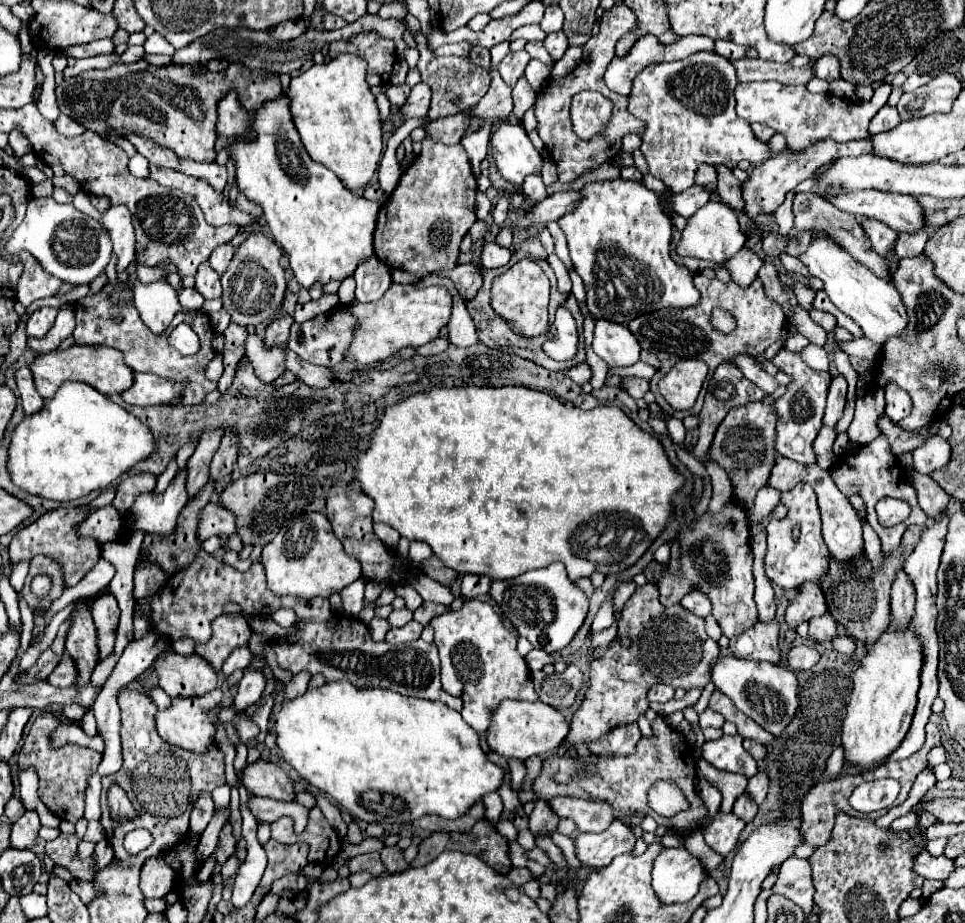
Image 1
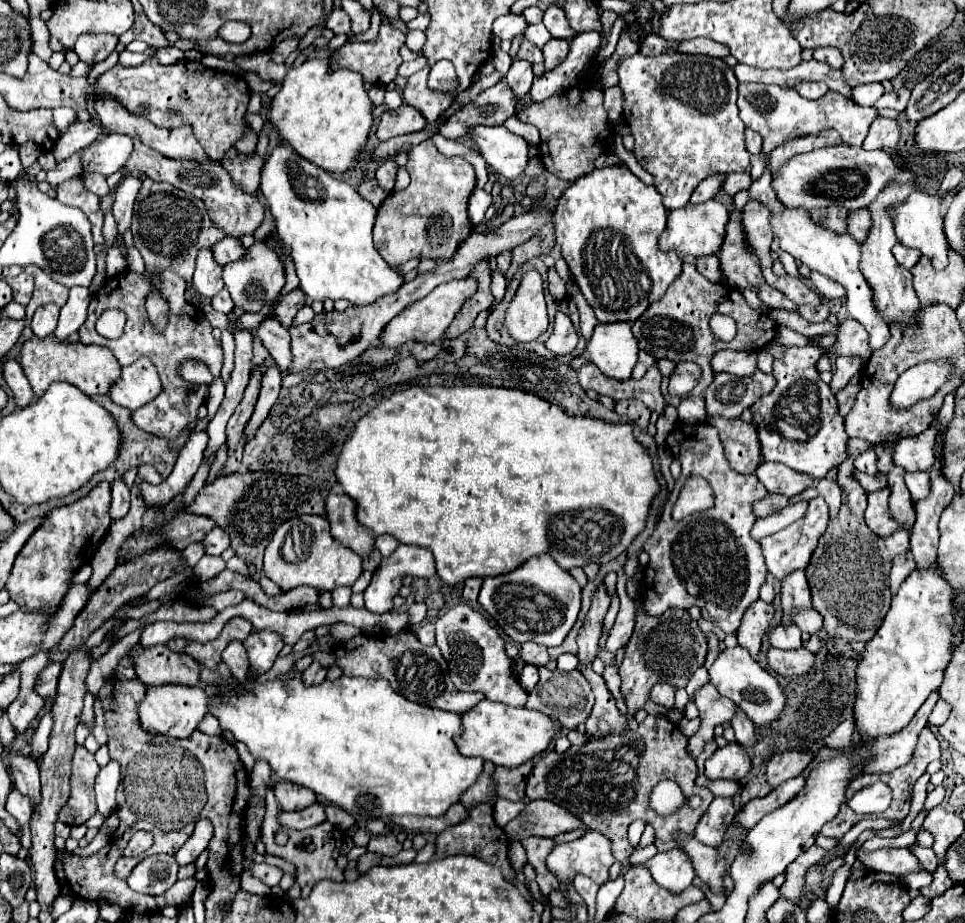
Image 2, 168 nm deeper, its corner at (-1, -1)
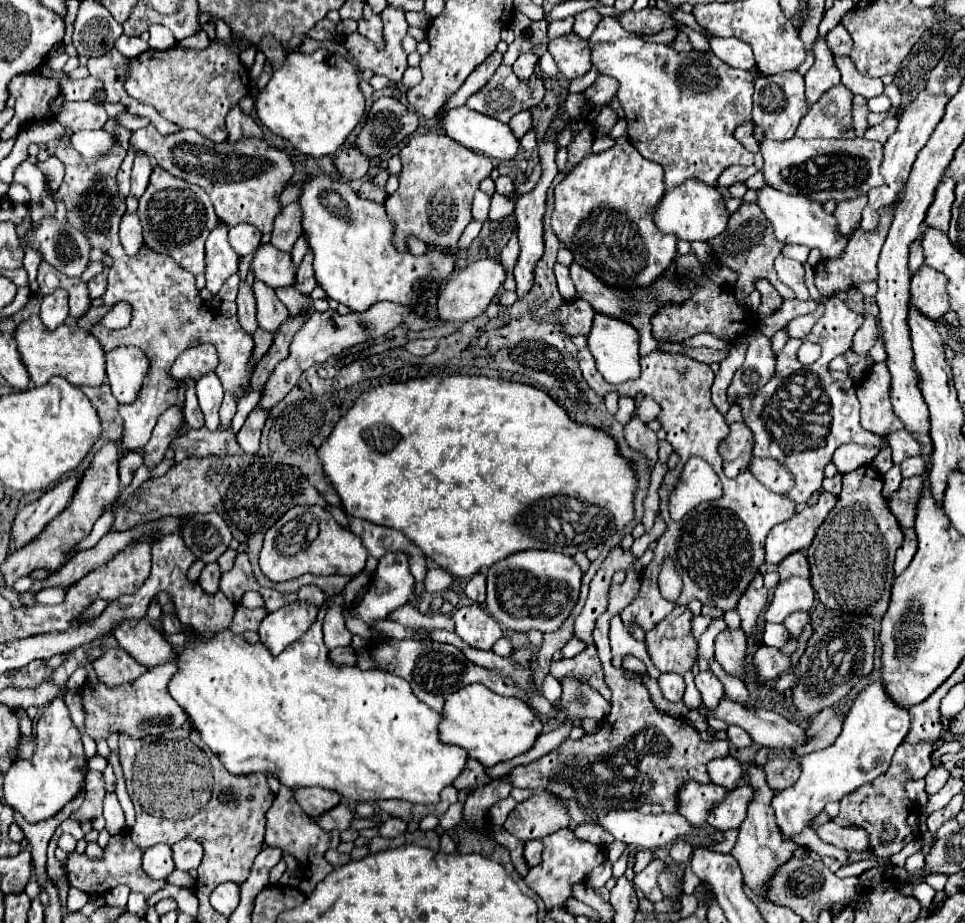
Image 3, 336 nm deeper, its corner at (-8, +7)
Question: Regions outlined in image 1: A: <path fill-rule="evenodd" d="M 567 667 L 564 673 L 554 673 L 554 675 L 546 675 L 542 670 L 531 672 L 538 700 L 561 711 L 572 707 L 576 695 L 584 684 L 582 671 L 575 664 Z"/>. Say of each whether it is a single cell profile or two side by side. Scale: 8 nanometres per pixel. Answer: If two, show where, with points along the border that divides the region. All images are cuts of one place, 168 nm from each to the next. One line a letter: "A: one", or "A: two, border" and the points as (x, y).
A: one

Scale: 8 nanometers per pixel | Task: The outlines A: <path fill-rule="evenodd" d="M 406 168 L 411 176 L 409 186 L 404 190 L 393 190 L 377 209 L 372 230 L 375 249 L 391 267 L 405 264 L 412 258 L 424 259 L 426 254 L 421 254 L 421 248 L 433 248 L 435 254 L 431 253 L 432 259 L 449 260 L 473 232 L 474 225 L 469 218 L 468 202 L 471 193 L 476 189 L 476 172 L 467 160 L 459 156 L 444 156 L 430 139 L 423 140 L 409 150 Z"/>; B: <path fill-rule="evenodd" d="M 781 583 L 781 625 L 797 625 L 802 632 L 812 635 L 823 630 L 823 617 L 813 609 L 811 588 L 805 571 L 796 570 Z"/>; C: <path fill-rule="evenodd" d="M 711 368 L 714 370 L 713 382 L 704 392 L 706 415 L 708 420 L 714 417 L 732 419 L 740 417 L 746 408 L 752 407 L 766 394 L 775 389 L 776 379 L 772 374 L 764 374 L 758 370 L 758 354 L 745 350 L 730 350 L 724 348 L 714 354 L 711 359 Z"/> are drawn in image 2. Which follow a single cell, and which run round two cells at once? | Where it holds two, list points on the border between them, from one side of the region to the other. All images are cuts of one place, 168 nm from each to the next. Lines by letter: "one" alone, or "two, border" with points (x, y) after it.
A: one
B: two, border (812, 609), (801, 608), (792, 618), (794, 624)
C: two, border (757, 368), (750, 376), (736, 375), (725, 371), (714, 373)

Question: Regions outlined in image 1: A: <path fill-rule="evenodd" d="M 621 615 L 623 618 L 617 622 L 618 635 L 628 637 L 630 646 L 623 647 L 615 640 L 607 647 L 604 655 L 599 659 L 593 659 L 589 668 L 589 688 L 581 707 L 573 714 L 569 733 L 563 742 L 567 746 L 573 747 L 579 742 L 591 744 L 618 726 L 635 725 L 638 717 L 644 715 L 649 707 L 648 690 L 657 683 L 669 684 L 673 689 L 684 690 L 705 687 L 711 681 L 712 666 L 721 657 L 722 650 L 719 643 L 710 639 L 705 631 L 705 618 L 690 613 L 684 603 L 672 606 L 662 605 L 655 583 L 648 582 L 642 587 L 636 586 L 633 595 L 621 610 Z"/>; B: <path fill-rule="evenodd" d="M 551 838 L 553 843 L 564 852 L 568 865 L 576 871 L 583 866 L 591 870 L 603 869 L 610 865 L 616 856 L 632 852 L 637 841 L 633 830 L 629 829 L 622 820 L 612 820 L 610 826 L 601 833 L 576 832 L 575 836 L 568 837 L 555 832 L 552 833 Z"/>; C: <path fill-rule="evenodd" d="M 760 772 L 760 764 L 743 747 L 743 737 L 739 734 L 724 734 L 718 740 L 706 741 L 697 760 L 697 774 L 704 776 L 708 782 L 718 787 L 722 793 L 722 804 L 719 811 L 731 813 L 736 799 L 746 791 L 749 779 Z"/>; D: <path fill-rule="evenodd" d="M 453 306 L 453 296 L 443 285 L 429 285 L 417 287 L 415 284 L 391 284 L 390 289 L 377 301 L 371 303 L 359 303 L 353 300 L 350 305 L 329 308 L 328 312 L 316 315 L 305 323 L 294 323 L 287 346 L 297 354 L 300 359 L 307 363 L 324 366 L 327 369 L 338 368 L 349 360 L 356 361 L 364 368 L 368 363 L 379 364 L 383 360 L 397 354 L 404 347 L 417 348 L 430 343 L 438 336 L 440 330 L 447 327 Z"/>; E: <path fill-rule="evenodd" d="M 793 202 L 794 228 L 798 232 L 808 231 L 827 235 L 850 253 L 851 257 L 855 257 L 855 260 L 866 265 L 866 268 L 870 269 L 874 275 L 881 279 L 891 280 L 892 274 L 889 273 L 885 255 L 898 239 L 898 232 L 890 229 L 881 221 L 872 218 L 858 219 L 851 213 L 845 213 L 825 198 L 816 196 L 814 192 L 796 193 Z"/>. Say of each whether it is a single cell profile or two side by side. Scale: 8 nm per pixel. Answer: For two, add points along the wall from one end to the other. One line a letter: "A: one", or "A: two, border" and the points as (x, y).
A: one
B: two, border (573, 837), (574, 853), (582, 866)
C: two, border (699, 757), (702, 757), (720, 770), (741, 773), (748, 779)
D: two, border (344, 307), (356, 317), (358, 322), (349, 346), (345, 350), (344, 357), (346, 359)
E: two, border (860, 219), (859, 224), (870, 246), (884, 256)

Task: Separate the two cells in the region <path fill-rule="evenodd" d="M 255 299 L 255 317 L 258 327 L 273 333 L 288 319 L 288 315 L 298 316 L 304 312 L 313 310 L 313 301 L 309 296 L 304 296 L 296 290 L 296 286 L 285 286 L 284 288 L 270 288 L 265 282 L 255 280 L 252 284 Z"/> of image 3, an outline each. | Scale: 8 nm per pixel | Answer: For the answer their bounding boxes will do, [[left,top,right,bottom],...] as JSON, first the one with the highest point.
[[252,280,289,333],[274,286,313,316]]

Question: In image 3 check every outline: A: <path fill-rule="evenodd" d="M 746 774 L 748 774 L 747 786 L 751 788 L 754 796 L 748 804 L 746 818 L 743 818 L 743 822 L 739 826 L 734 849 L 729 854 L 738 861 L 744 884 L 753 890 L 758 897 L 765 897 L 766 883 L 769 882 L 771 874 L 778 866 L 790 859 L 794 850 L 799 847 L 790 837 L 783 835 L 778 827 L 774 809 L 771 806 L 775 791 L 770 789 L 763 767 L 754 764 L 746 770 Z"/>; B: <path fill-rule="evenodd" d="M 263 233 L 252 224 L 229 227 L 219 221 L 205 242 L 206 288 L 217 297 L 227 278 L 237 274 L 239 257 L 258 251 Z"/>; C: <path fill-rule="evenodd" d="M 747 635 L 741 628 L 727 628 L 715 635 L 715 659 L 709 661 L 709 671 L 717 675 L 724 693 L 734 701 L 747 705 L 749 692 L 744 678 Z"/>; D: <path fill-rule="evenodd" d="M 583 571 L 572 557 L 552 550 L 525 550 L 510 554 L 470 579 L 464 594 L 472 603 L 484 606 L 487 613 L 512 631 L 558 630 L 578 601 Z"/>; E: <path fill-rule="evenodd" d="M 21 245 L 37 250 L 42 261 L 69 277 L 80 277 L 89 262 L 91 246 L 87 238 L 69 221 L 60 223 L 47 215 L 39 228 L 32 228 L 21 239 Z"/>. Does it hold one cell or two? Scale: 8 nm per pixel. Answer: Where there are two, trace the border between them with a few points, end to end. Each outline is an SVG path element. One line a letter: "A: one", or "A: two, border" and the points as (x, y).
A: one
B: two, border (229, 227), (229, 244), (239, 256)
C: two, border (715, 658), (728, 673), (742, 679)
D: two, border (485, 572), (486, 596), (484, 605)
E: one

